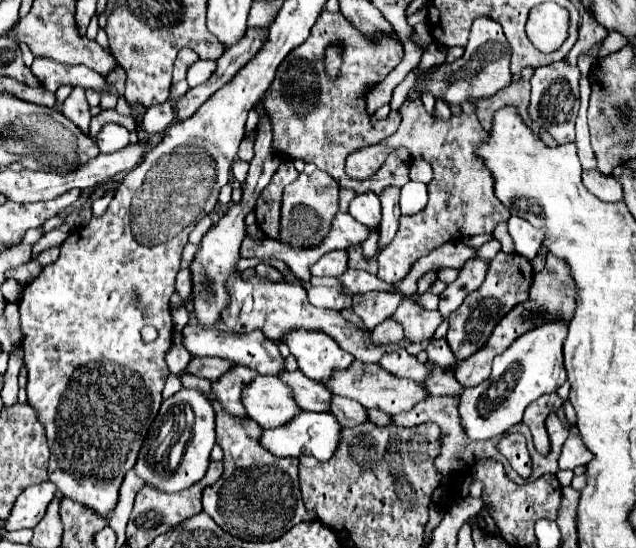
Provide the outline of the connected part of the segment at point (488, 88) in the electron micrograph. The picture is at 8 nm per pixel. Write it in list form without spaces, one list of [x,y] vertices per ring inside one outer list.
[[[478,17],[472,25],[470,41],[464,55],[454,63],[444,63],[436,71],[422,71],[416,77],[416,89],[420,93],[430,91],[436,101],[448,105],[462,105],[464,101],[488,99],[512,81],[510,73],[510,45],[502,33],[502,27],[490,17]]]

